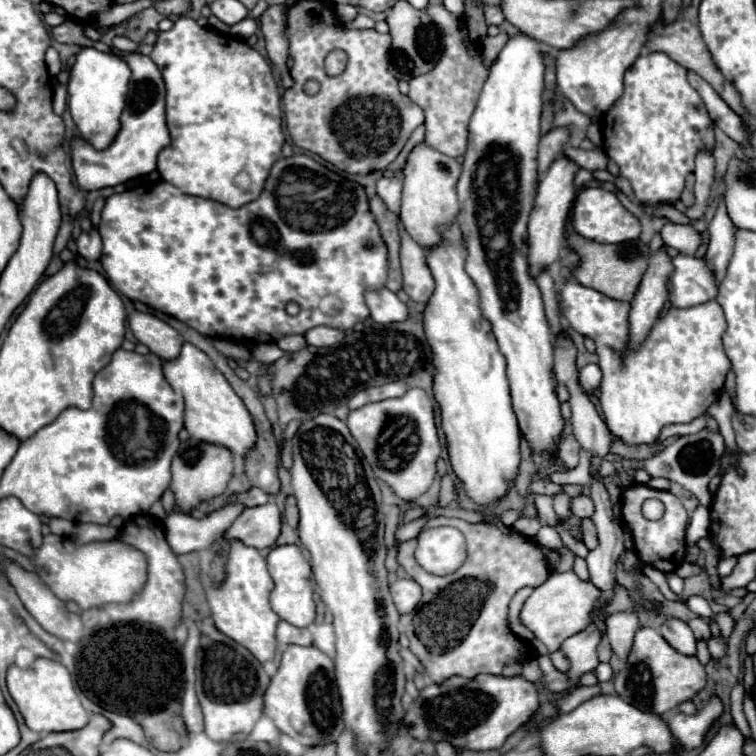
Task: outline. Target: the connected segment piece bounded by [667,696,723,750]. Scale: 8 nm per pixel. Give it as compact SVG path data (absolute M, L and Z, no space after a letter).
M711 696L707 704L697 710L693 716L675 712L667 718L667 724L675 736L675 740L683 746L683 750L691 750L703 744L707 730L711 724L723 714L723 702L719 696Z

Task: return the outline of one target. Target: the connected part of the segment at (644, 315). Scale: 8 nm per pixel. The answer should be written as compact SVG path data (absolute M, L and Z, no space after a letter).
M661 246L655 254L649 256L649 268L631 302L631 348L637 348L645 340L647 332L651 330L651 324L655 324L659 312L663 310L667 300L667 280L671 278L671 274L671 256L667 254L667 248Z

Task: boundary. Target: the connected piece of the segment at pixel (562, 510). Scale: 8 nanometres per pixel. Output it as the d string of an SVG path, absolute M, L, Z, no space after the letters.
M557 492L557 494L553 496L553 506L555 506L557 516L561 516L563 520L571 516L571 514L569 514L569 496L567 496L565 492Z

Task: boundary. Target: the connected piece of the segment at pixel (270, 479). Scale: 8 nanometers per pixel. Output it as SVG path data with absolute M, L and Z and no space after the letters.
M163 316L163 320L165 322L169 322L183 338L185 338L185 342L189 342L189 344L193 344L193 346L197 346L199 350L203 350L209 358L211 358L211 362L217 366L217 370L227 378L227 382L233 386L233 390L241 396L241 400L245 402L245 406L247 406L247 410L251 412L251 416L253 416L253 422L255 422L255 428L257 428L257 446L247 454L247 458L243 460L243 464L245 464L245 472L253 478L253 484L257 486L257 488L263 488L265 492L269 492L269 494L277 494L279 492L279 488L281 488L281 482L279 482L279 474L277 474L277 470L279 470L279 446L277 446L277 440L275 440L275 436L273 436L273 428L271 428L271 422L269 422L269 418L267 418L267 414L265 414L265 408L263 408L263 404L261 404L261 400L257 398L257 394L255 394L255 388L253 388L253 384L251 382L245 382L245 380L241 380L241 378L237 378L235 376L235 372L229 368L229 364L227 364L227 358L223 356L223 354L219 354L215 348L213 348L213 340L211 338L207 338L207 336L203 336L203 334L199 334L199 332L195 332L193 328L189 328L189 326L185 326L183 322L179 322L179 320L175 320L175 318L171 318L171 316Z

